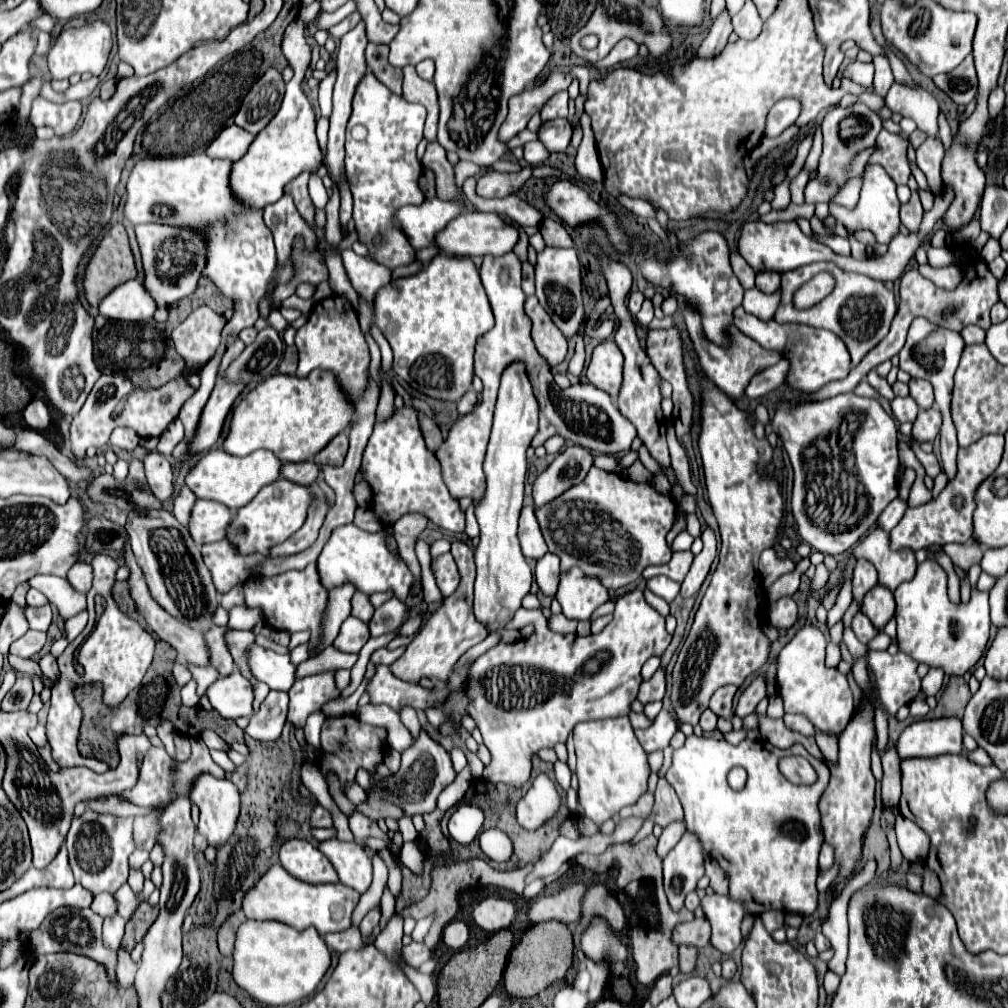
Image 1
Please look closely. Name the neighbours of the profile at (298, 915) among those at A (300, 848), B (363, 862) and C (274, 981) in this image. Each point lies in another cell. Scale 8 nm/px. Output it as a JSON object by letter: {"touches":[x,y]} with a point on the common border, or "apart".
{"A":{"touches":[305,880]},"B":{"touches":[350,887]},"C":{"touches":[289,925]}}

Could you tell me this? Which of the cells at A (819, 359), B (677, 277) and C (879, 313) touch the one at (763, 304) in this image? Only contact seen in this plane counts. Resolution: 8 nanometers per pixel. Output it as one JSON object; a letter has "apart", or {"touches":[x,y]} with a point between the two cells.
{"A":{"touches":[754,314]},"B":{"touches":[743,297]},"C":{"touches":[780,302]}}

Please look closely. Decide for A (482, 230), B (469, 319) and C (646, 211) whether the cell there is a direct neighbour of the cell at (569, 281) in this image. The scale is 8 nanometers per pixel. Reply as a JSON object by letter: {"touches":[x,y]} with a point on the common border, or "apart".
{"A":"apart","B":"apart","C":"apart"}

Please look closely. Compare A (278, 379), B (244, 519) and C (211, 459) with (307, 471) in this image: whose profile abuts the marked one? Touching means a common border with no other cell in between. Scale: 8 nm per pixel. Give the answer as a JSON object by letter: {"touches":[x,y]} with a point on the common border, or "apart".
{"A":{"touches":[298,461]},"B":{"touches":[296,482]},"C":{"touches":[281,470]}}

